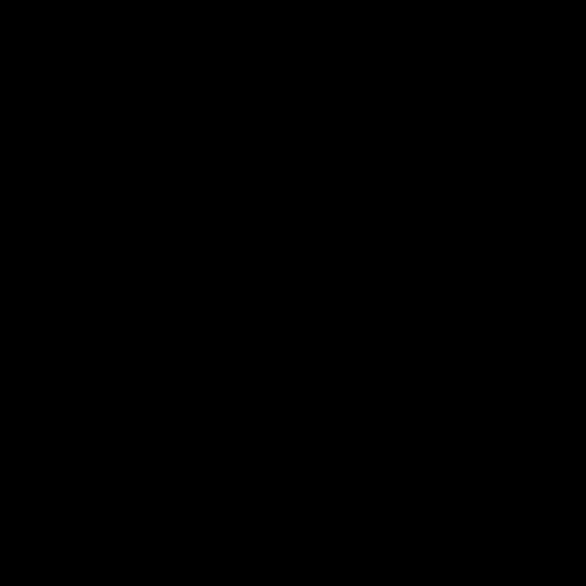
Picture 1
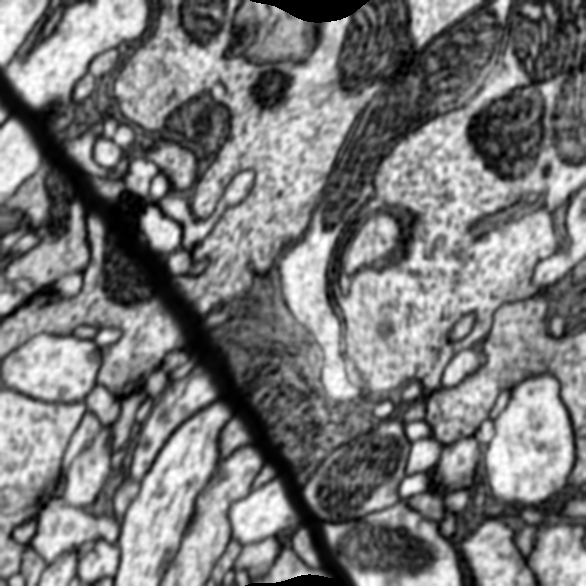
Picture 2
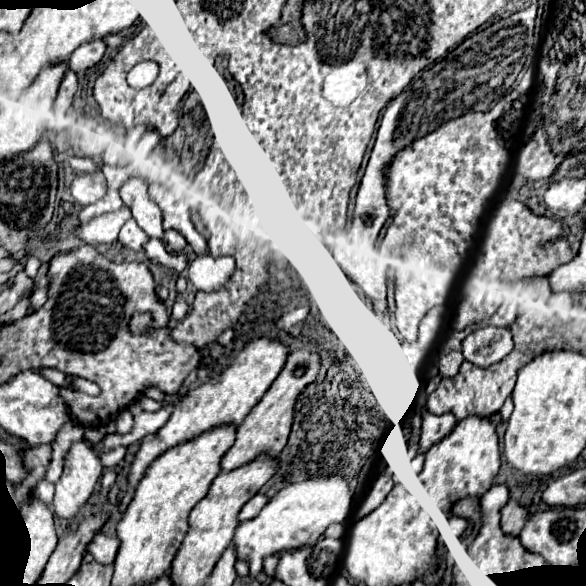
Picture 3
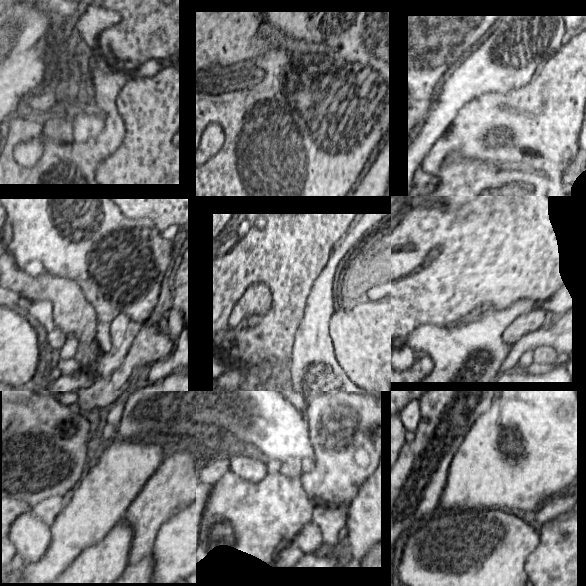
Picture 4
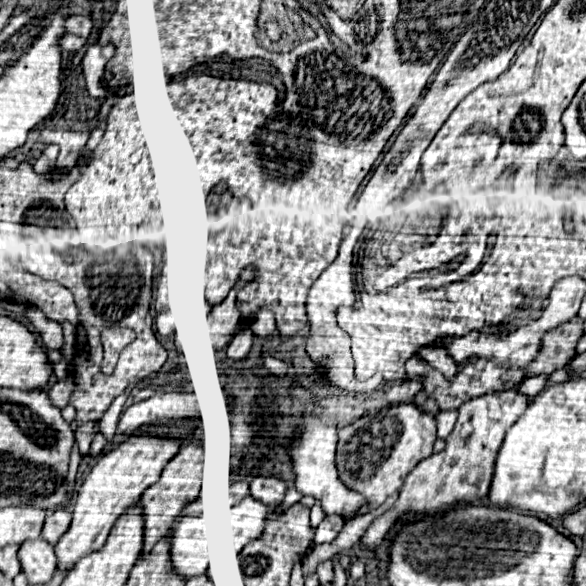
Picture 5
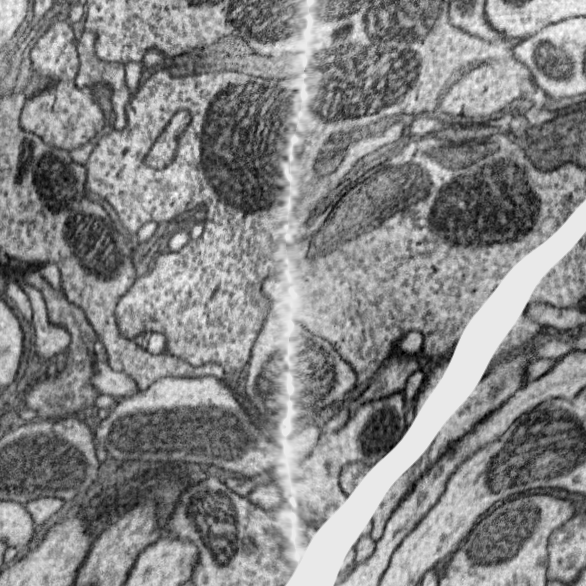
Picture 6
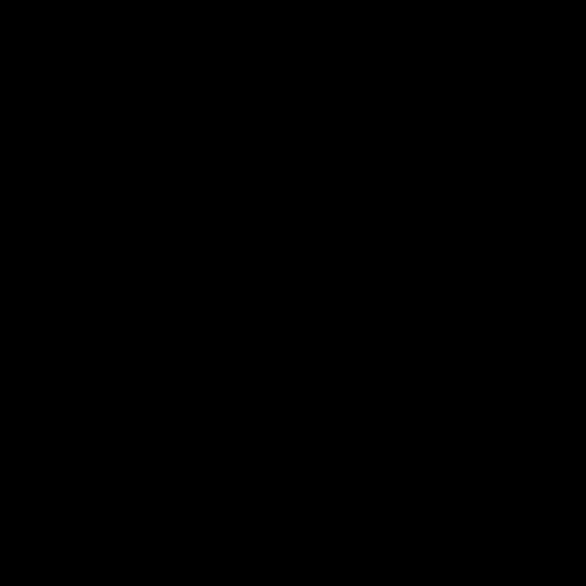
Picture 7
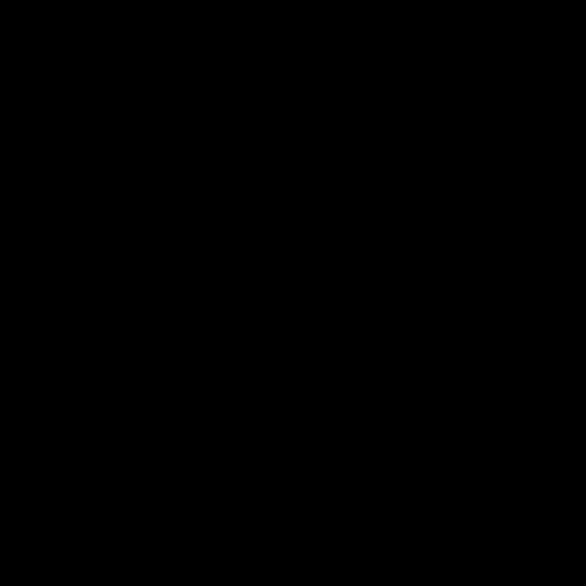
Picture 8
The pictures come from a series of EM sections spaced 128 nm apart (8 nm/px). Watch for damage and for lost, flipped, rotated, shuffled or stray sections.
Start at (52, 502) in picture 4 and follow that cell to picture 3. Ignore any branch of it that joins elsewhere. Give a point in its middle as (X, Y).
(92, 585)

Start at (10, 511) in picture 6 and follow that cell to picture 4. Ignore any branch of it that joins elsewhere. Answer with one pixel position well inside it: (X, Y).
(32, 538)

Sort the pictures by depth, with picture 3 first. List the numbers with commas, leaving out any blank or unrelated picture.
3, 2, 5, 4, 6

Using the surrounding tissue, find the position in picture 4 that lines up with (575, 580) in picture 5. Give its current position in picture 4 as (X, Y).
(531, 574)

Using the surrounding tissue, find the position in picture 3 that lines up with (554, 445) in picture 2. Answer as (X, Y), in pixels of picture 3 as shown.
(573, 424)

